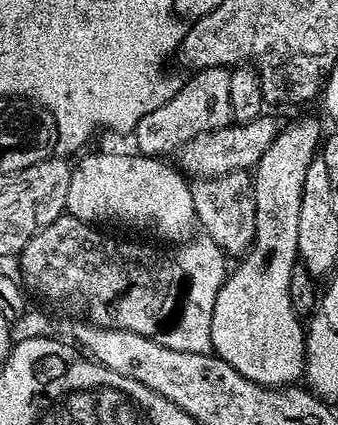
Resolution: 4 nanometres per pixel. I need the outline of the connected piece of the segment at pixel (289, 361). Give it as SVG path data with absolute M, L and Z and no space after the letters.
M295 120L292 124L284 123L279 129L277 138L273 138L273 142L269 146L269 150L265 150L265 154L261 154L261 158L255 163L253 169L253 183L255 186L255 241L251 243L250 248L243 253L239 264L230 269L227 273L226 280L220 290L217 292L216 302L213 305L212 312L212 334L211 334L211 352L216 356L220 356L229 366L233 366L233 370L237 370L245 378L249 378L258 384L264 384L267 388L282 389L284 386L291 386L296 383L295 379L303 376L303 363L307 357L307 338L305 335L304 325L301 323L300 317L296 316L291 299L289 298L289 274L297 266L299 251L297 250L297 214L301 214L301 186L305 186L305 170L309 170L309 162L316 159L317 149L321 144L321 135L319 136L319 126L313 120Z

